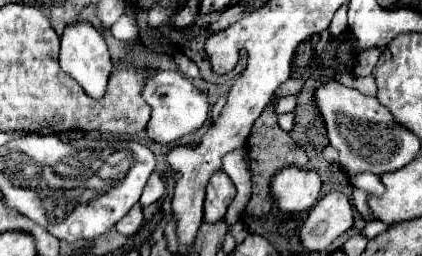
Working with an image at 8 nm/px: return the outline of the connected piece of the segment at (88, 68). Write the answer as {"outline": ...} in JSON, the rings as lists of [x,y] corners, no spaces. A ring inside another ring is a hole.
{"outline":[[[71,24],[71,26],[65,28],[63,38],[61,38],[59,64],[67,74],[71,74],[81,84],[81,88],[89,96],[93,96],[93,98],[103,98],[105,96],[107,80],[109,80],[109,74],[113,70],[113,64],[111,64],[107,44],[105,44],[103,36],[91,24]]]}

